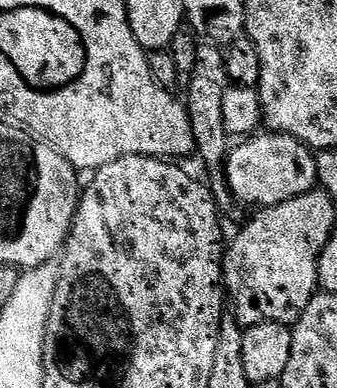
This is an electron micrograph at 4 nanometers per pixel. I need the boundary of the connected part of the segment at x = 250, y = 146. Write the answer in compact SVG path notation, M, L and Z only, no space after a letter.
M279 132L261 134L252 136L250 141L242 142L245 144L238 144L234 148L235 183L233 179L232 194L236 200L249 203L252 207L272 207L281 201L291 200L314 190L319 177L314 152L291 135L282 135Z

